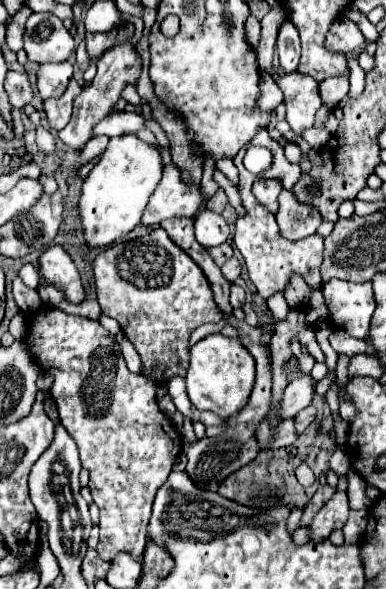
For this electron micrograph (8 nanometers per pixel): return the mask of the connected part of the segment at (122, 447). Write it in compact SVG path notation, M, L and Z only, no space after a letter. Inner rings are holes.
M41 308L37 316L29 320L25 344L41 370L49 372L55 378L51 396L57 402L61 424L75 440L83 468L89 470L89 490L93 502L99 508L101 532L97 552L101 560L111 562L119 552L141 558L147 542L147 524L153 498L171 474L171 468L181 454L181 436L173 430L169 418L157 406L157 386L147 378L129 372L115 336L109 334L97 320L71 316L61 310Z

